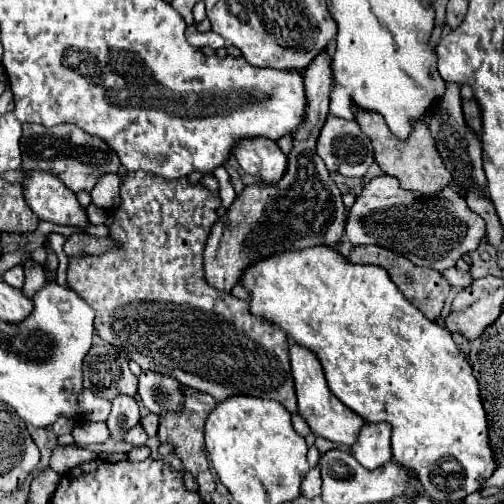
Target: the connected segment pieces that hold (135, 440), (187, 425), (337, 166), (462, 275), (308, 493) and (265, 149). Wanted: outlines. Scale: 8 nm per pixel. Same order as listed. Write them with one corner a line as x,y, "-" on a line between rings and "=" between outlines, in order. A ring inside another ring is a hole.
137,425
137,427
129,429
129,431
123,435
123,439
129,441
129,443
133,443
135,447
141,447
141,445
145,445
145,441
147,441
147,433
143,431
141,425
=
183,387
185,393
185,401
183,401
183,409
179,413
171,413
171,411
163,411
159,415
159,431
157,437
161,443
173,443
175,445
175,453
179,455
179,459
185,465
185,471
193,473
199,481
199,495
203,497
205,503
211,501
211,493
215,491
215,477
209,469
209,459
205,455
205,439
203,439
203,427
205,421
209,417
209,413
215,409
217,401
201,391
195,391
191,387
=
329,113
317,137
317,155
333,173
339,173
343,177
363,177
373,163
373,145
369,137
361,131
357,121
345,121
=
455,267
445,269
441,275
443,275
453,287
461,287
461,289
463,289
463,287
469,287
469,283
473,281
467,271
459,271
459,269
455,269
=
319,463
309,469
309,473
303,479
303,497
313,499
321,493
321,473
319,473
=
267,137
241,139
233,147
233,157
245,173
259,175
265,183
275,183
281,179
287,167
287,157
279,145

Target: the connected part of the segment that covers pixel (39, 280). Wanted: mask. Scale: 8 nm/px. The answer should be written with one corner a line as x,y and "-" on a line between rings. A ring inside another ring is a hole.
27,261
25,265
25,285
23,285
23,293
27,295
27,297
33,297
35,295
35,291
39,291
43,285
45,285
45,273
43,273
43,269
41,269
41,265
37,265
35,261

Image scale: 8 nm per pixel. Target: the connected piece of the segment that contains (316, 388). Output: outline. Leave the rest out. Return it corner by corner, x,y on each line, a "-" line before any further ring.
299,343
289,345
289,359
291,359
291,373
295,379
295,393
297,393
297,405
299,405
299,415
309,423
311,431
319,437
325,437
333,441
339,447
351,447
357,439
357,431
363,427
363,419
353,413
349,407
345,407
329,389
325,381
325,373
321,367
319,357
309,351
307,347
301,347

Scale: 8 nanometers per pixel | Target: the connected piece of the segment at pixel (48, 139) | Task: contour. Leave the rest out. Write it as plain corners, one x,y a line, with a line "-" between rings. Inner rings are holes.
23,125
21,137
23,151
23,169
41,169
57,175
71,191
91,191
99,177
107,173
119,173
121,161
117,153
95,135
85,133
77,125
57,125
57,127
41,127
41,125

